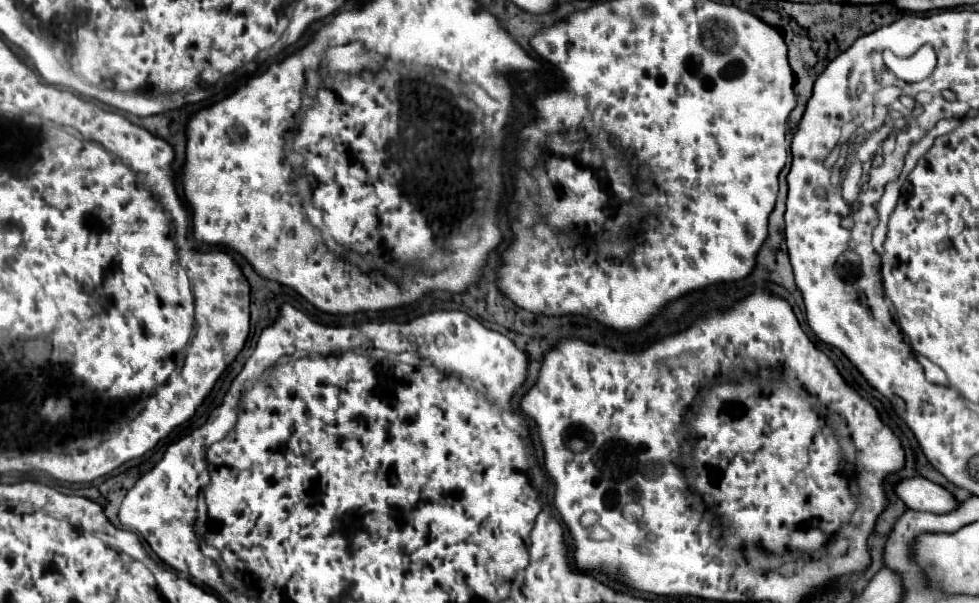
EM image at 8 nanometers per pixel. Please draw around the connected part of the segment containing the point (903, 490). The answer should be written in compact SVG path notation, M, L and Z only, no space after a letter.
M919 475L901 479L893 489L895 489L895 495L901 497L901 501L909 509L929 511L929 513L947 513L949 509L953 509L953 505L957 505L957 501L947 489Z

